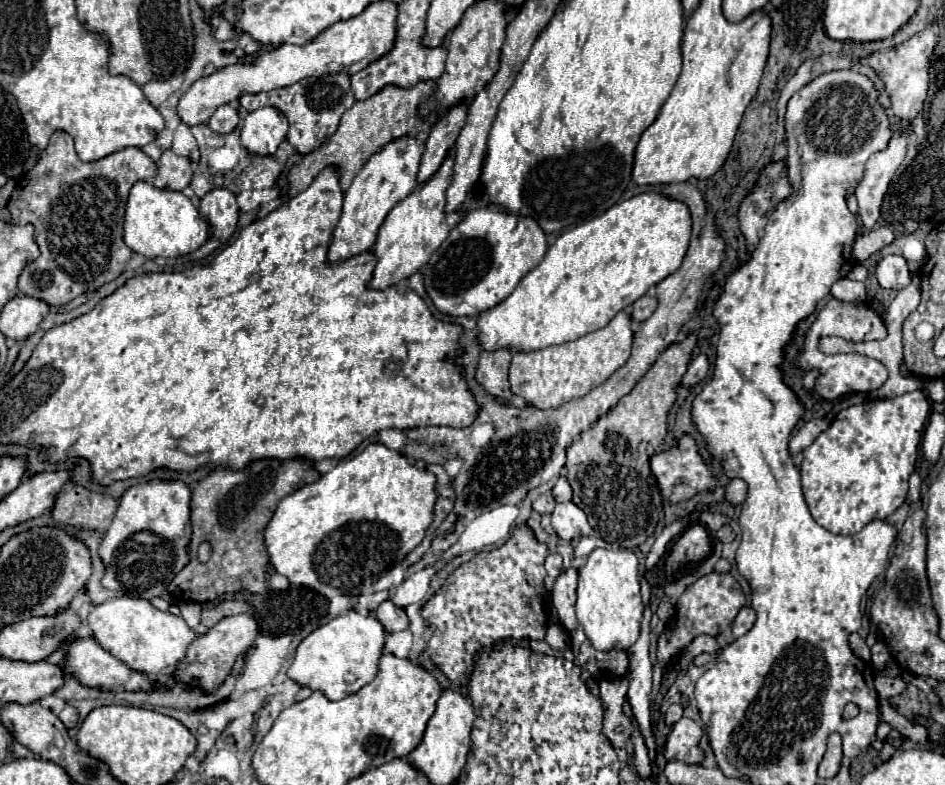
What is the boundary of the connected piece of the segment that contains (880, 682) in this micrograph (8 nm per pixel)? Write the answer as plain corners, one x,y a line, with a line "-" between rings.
875,677
875,689
877,689
877,695
883,699
891,699
895,695
899,695
903,689
905,689
905,681
901,677

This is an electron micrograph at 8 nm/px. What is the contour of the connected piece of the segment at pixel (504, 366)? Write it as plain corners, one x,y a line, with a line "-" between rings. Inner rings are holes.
499,349
495,353
481,351
479,367
475,371
475,379
481,385
481,389
487,391
489,395
495,395
499,403
509,403
513,397
507,381
509,361
511,361
511,351
507,349

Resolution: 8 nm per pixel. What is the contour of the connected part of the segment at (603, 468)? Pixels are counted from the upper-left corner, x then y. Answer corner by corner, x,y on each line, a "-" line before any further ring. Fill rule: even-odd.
691,335
665,349
633,391
567,449
565,467
573,489
573,503
585,511
589,525
599,537
613,547
637,549
663,521
663,497
651,473
649,459
665,443
667,413
677,399
677,387
687,371
693,347
695,337
-
621,467
633,471
619,471

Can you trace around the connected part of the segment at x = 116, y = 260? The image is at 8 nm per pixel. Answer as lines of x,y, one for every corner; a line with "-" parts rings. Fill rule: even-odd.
55,131
51,135
49,147
41,151
37,165
23,179
19,179
7,203
11,223
31,223
35,227
35,241
41,249
41,255
33,263
27,263
19,275
19,295
41,299
47,305
65,305
77,295
97,291
105,283
117,279
133,255
133,251
123,243
123,215
129,189
137,181
151,183
155,173
155,163
137,147
121,149
93,163
83,163
75,155
73,139
65,131

